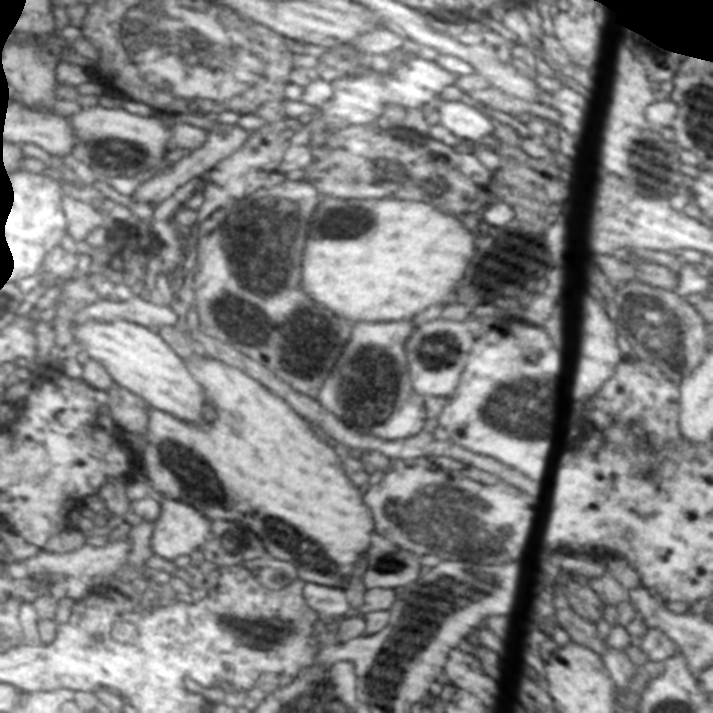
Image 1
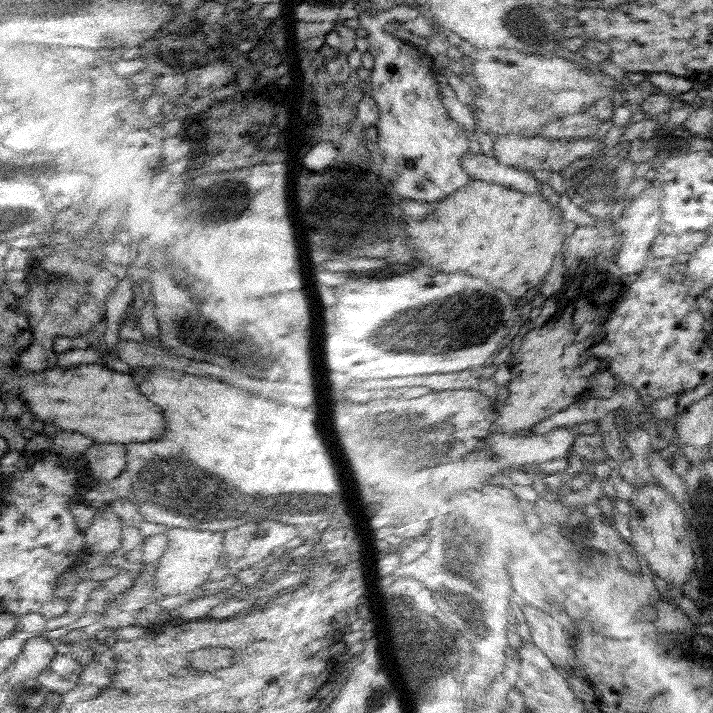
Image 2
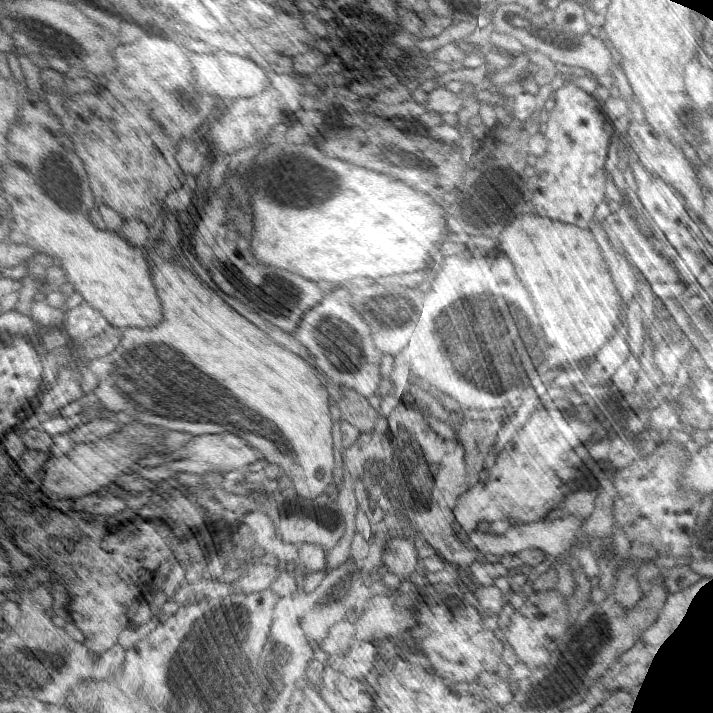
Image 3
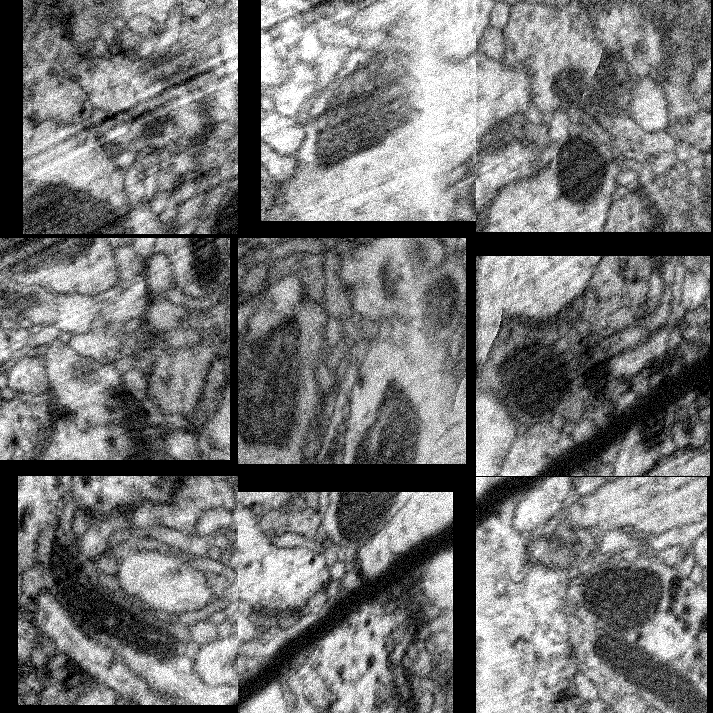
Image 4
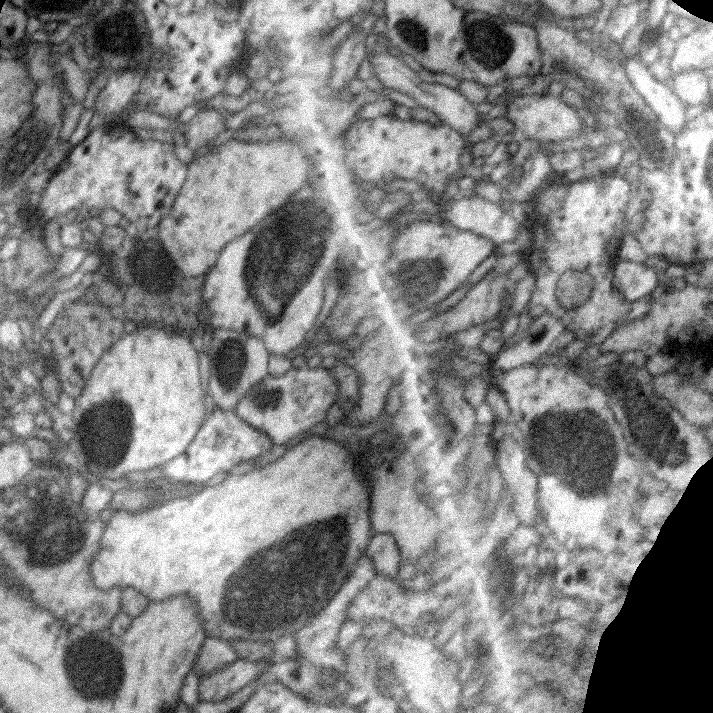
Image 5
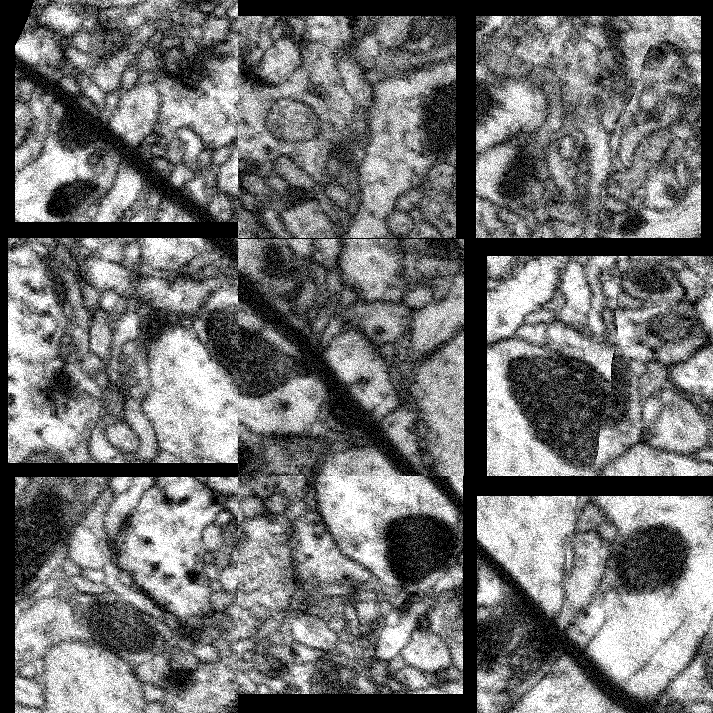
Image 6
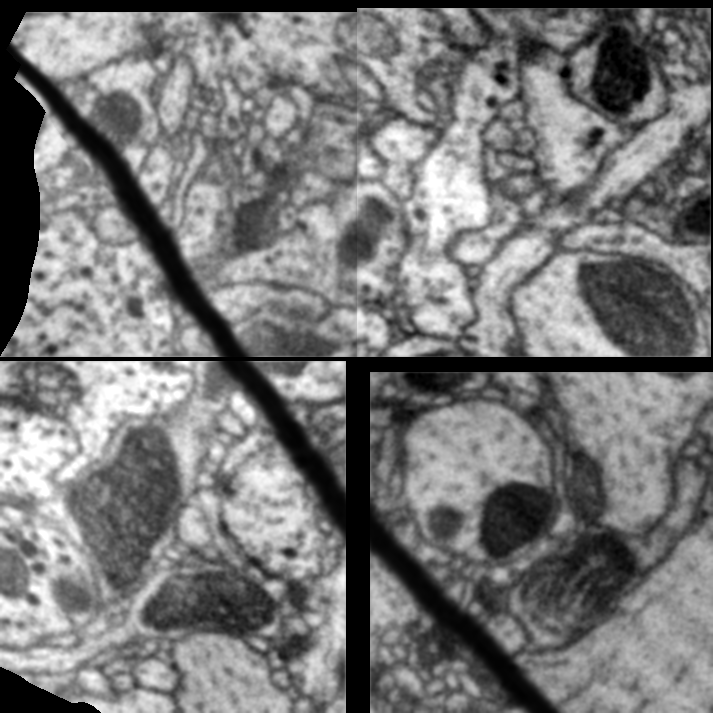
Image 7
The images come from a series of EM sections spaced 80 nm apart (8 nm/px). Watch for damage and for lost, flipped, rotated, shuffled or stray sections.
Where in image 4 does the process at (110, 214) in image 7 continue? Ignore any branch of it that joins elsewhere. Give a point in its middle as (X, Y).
(312, 687)

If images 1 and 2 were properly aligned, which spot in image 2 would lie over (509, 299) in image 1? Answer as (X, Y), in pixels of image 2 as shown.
(375, 250)

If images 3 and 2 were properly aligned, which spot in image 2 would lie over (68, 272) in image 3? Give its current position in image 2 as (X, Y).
(25, 421)

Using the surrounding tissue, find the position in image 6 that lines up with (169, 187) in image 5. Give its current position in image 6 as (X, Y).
(184, 481)

